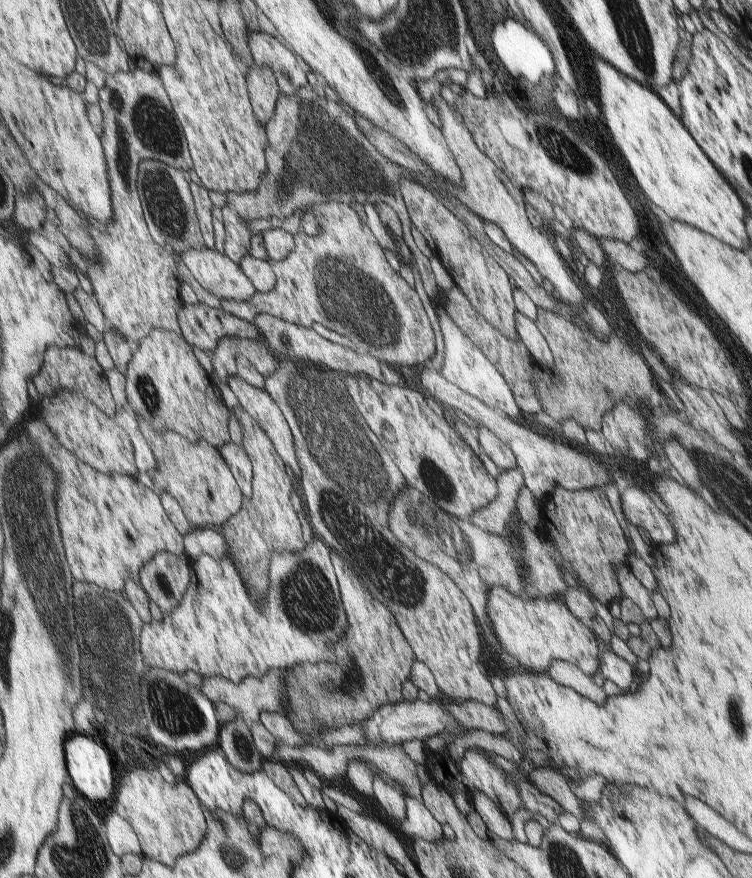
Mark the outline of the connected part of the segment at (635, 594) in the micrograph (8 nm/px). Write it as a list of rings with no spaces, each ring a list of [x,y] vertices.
[[[627,565],[619,566],[617,582],[622,596],[636,604],[648,621],[658,616],[653,595],[643,586],[642,581],[629,570]]]

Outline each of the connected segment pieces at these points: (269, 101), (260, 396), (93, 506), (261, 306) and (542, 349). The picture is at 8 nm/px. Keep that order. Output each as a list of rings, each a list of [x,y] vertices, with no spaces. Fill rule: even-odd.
[[[258,65],[247,71],[250,79],[251,98],[256,115],[263,125],[269,126],[276,117],[281,85],[269,65]]]
[[[232,371],[229,385],[234,394],[239,398],[242,407],[254,418],[257,419],[271,436],[279,454],[287,466],[292,468],[293,473],[299,480],[303,476],[303,469],[299,458],[299,449],[295,440],[286,414],[278,402],[269,394],[268,390],[260,389],[241,378]]]
[[[34,418],[24,426],[60,474],[60,520],[67,556],[78,581],[125,595],[127,581],[134,578],[141,583],[143,566],[159,553],[187,554],[185,535],[171,520],[156,490],[150,490],[136,477],[102,473],[83,462],[60,444],[44,418]]]
[[[325,202],[314,206],[316,217],[323,227],[321,236],[309,236],[301,230],[295,236],[296,249],[285,260],[273,260],[272,264],[278,284],[270,293],[257,293],[250,301],[235,299],[220,300],[222,308],[246,321],[255,322],[261,313],[269,313],[287,322],[299,326],[328,326],[339,334],[346,335],[355,344],[360,353],[371,353],[376,359],[390,364],[416,364],[416,350],[420,358],[430,358],[434,354],[434,330],[424,314],[422,302],[414,288],[410,288],[400,274],[396,274],[386,262],[384,250],[378,244],[367,224],[360,220],[356,210],[350,204]]]
[[[518,310],[515,312],[515,330],[534,362],[540,368],[551,368],[553,366],[553,355],[544,336],[540,333],[535,322],[528,319]]]

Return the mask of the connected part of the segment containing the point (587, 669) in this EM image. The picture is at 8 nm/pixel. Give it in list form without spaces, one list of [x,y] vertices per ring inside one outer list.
[[[496,586],[490,592],[487,612],[494,635],[503,647],[502,650],[516,658],[525,670],[547,673],[552,662],[560,660],[574,664],[584,674],[592,676],[600,671],[600,644],[590,624],[584,624],[582,618],[576,617],[564,603],[555,598],[522,598],[512,595],[502,586]]]

